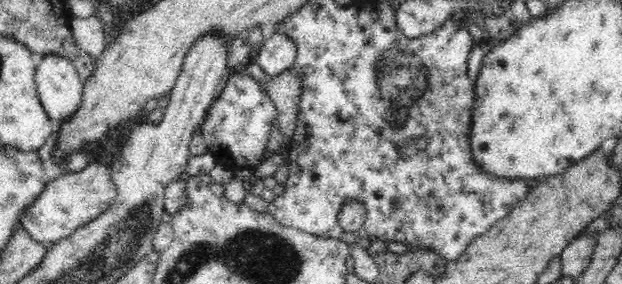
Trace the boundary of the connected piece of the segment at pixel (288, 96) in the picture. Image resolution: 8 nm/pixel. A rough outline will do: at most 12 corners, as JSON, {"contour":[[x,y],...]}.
{"contour":[[256,63],[240,70],[275,103],[286,151],[296,129],[301,77],[295,65],[270,76]]}

